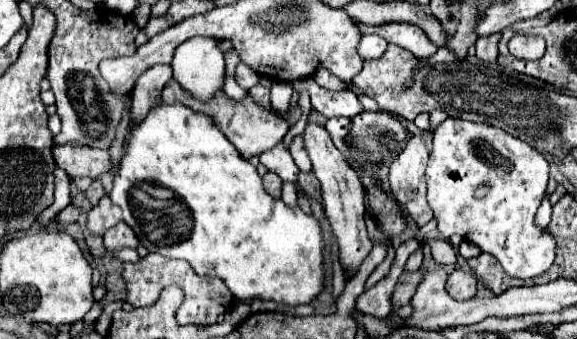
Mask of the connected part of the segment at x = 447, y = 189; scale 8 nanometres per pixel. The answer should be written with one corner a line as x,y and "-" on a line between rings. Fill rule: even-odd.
448,117
434,131
434,147
430,153
426,181
428,181
428,203
438,221
438,233
448,239
450,235
462,235
466,241
476,243
484,253
494,255
504,271
518,279
532,279
550,269
556,257
556,241
546,229
534,225
534,215
546,195
550,179
548,159
532,149
518,137
504,133
492,125
480,125
470,121
460,121
-
478,187
488,187
488,193
478,199
474,191

